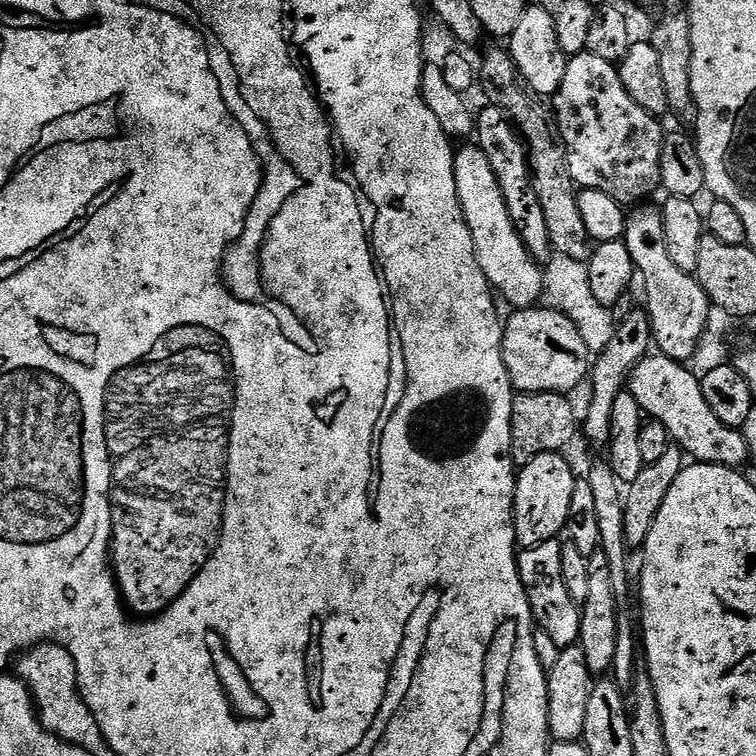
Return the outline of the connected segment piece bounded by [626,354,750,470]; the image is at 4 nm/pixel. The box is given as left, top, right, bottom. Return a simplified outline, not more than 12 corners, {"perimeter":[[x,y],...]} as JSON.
{"perimeter":[[649,354],[626,388],[695,463],[749,463],[700,376]]}

